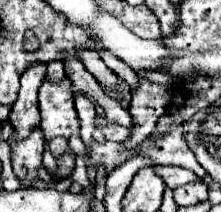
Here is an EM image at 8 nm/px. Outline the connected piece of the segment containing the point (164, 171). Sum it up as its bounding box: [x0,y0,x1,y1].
[155,166,199,190]

